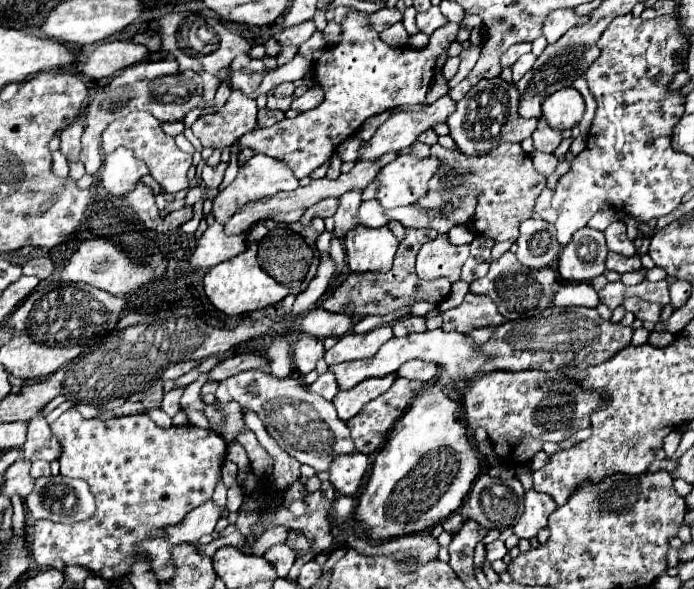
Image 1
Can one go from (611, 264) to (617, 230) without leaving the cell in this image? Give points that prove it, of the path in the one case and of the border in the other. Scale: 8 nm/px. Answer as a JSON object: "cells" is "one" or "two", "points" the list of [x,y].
{"cells":"two","points":[[609,251],[616,252],[616,254],[621,254],[626,258],[631,258],[637,255]]}

